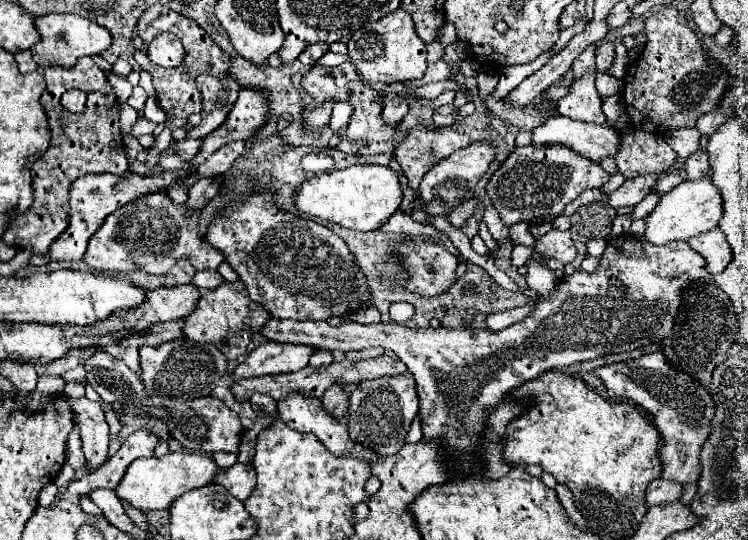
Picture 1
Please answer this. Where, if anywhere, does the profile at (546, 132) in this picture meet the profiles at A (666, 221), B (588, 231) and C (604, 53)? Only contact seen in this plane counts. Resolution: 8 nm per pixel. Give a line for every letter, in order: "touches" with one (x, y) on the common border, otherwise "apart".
A: apart
B: apart
C: apart

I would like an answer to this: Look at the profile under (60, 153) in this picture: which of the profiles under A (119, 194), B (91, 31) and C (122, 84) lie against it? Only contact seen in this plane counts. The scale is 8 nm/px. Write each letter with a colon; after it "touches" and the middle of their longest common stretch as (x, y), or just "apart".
A: touches (69, 203)
B: touches (64, 66)
C: touches (112, 88)

